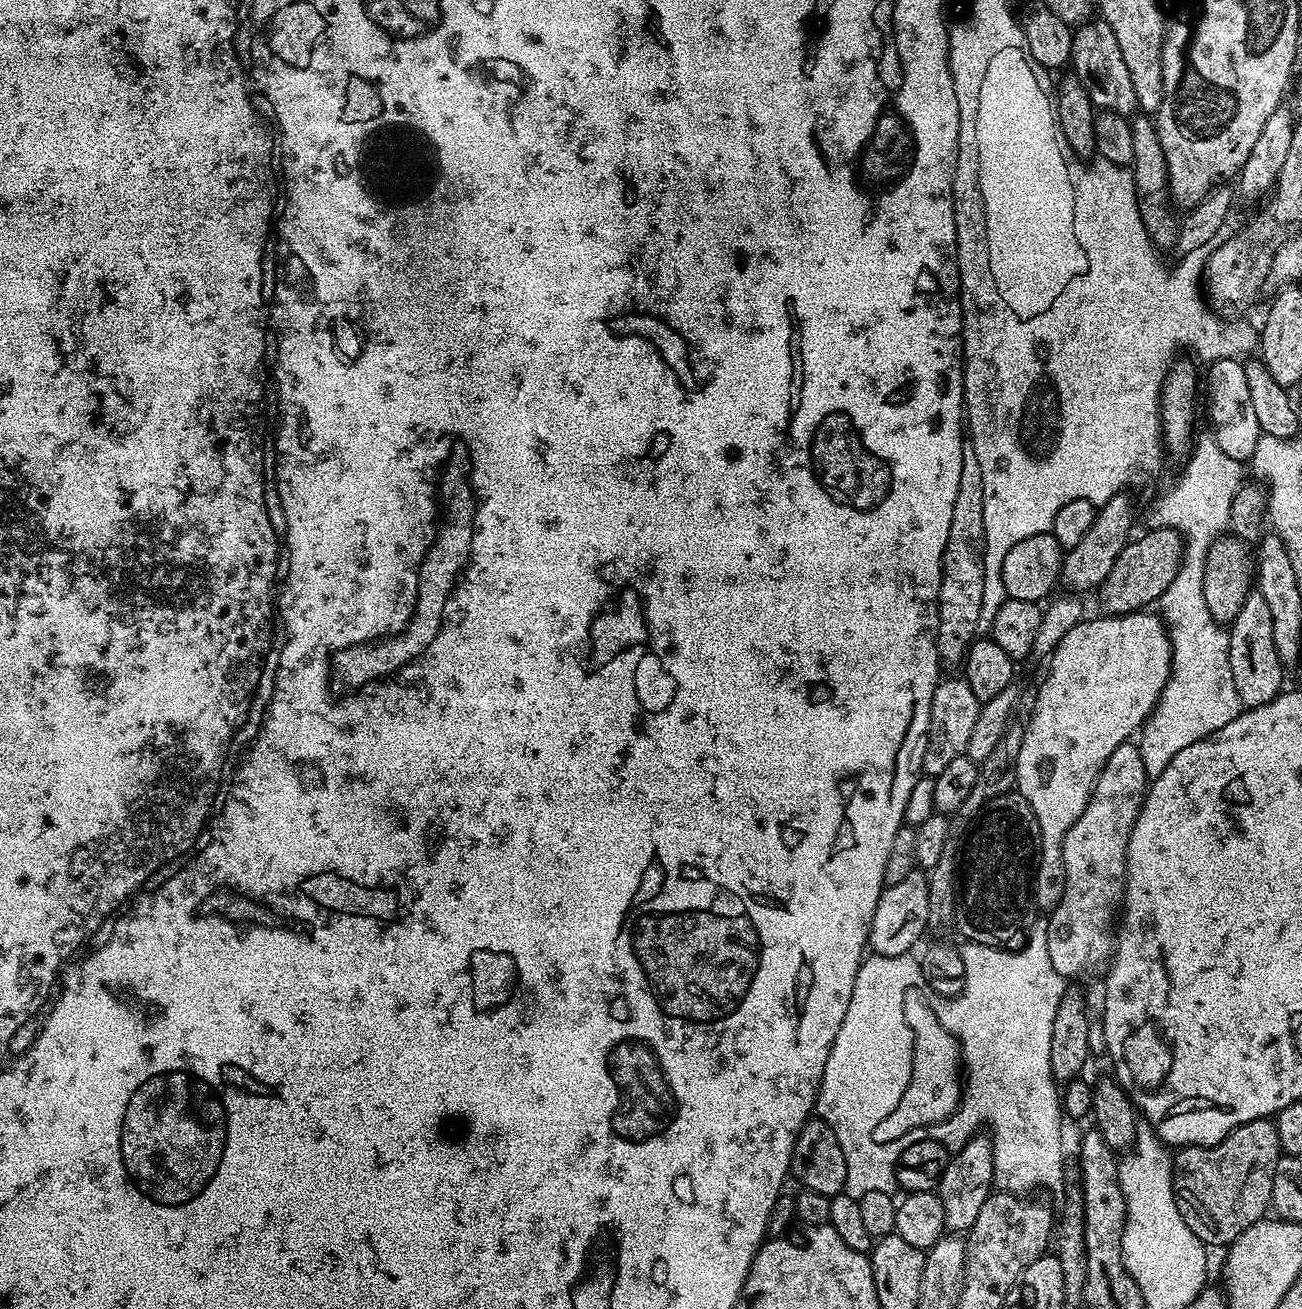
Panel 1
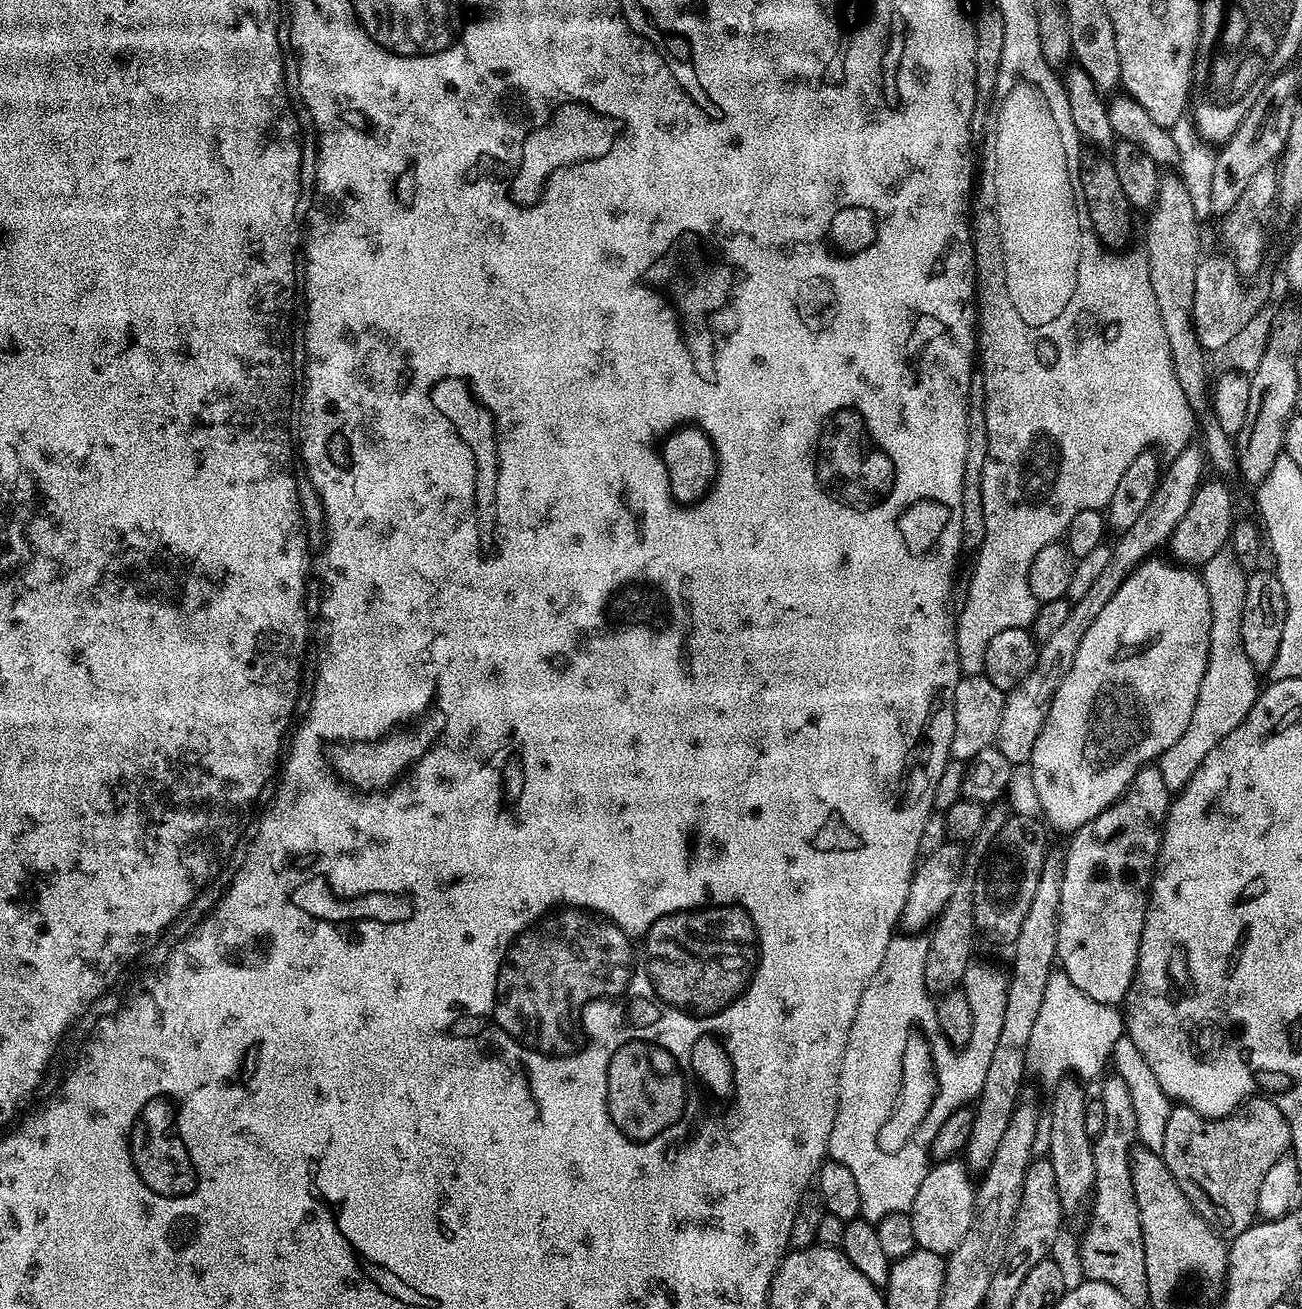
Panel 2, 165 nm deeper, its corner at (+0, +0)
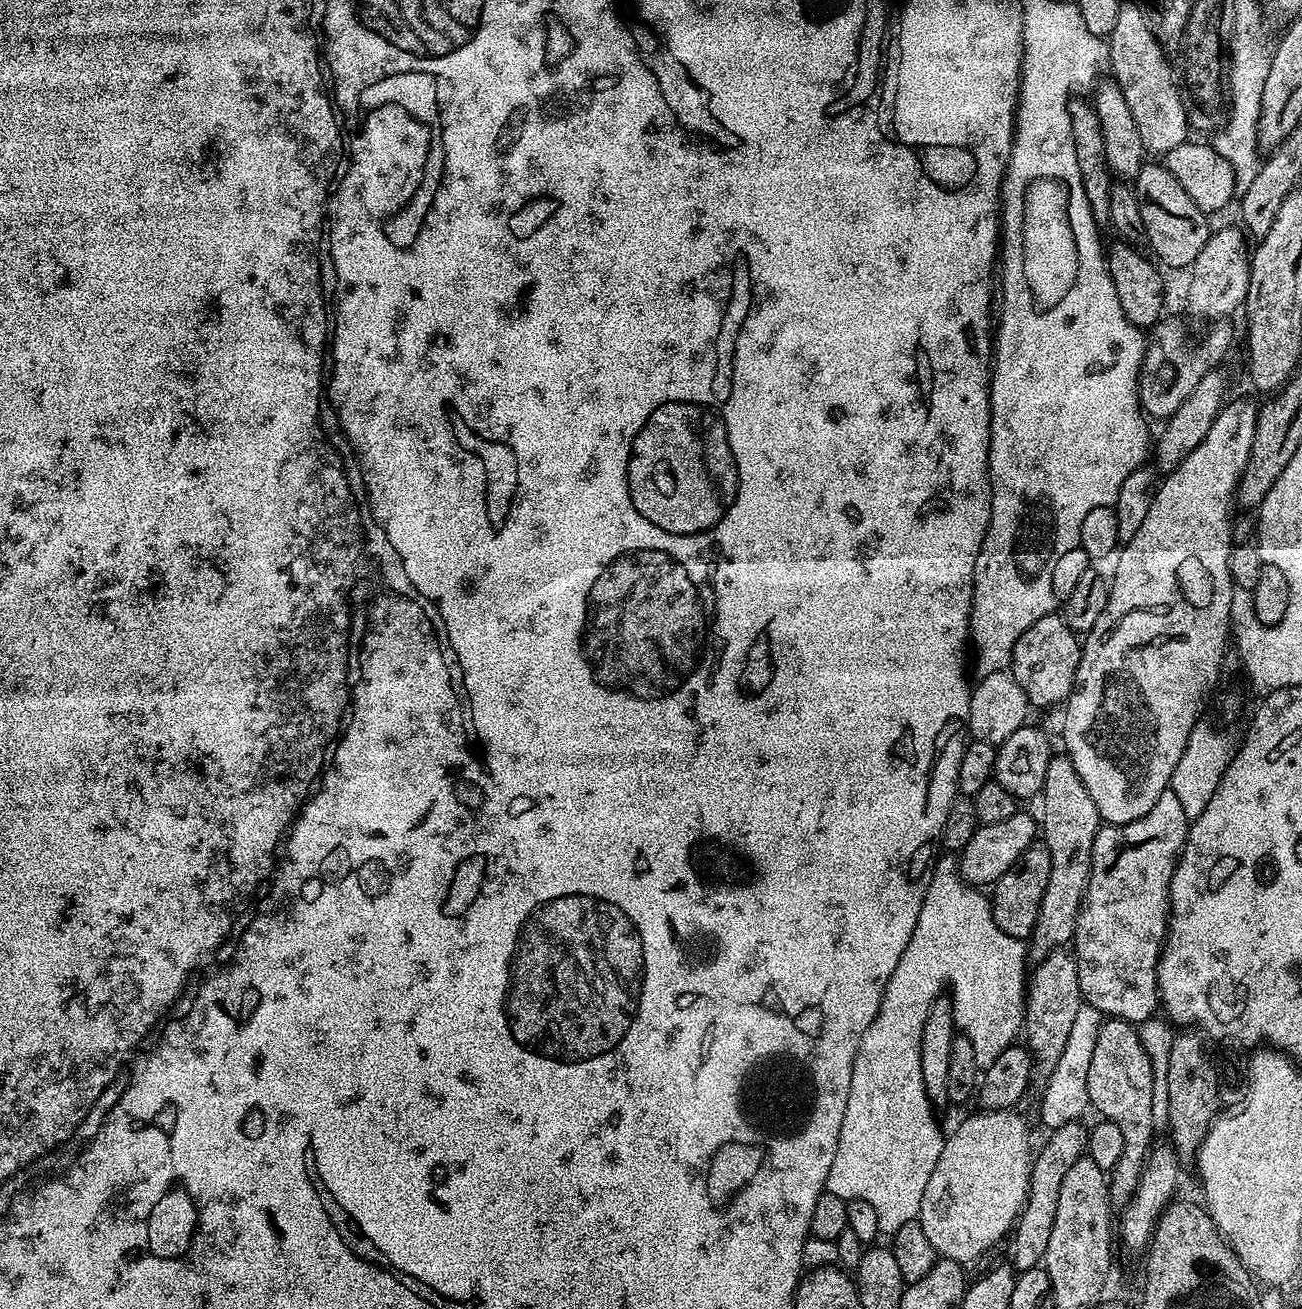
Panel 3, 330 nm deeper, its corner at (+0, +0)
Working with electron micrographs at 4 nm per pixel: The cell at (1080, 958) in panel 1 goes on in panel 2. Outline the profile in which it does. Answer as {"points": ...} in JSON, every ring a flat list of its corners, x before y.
{"points":[[1149,766,1138,772,1127,791,1105,812,1086,822,1077,832,1071,833,1068,852,1063,853,1064,877,1060,895,1060,921,1058,922,1059,967,1094,1002,1120,1006,1128,999,1132,979,1136,977,1138,950,1142,942,1142,926,1148,909,1152,874,1156,858,1160,855,1160,839,1164,836,1164,820,1168,806,1174,799,1159,767]]}

